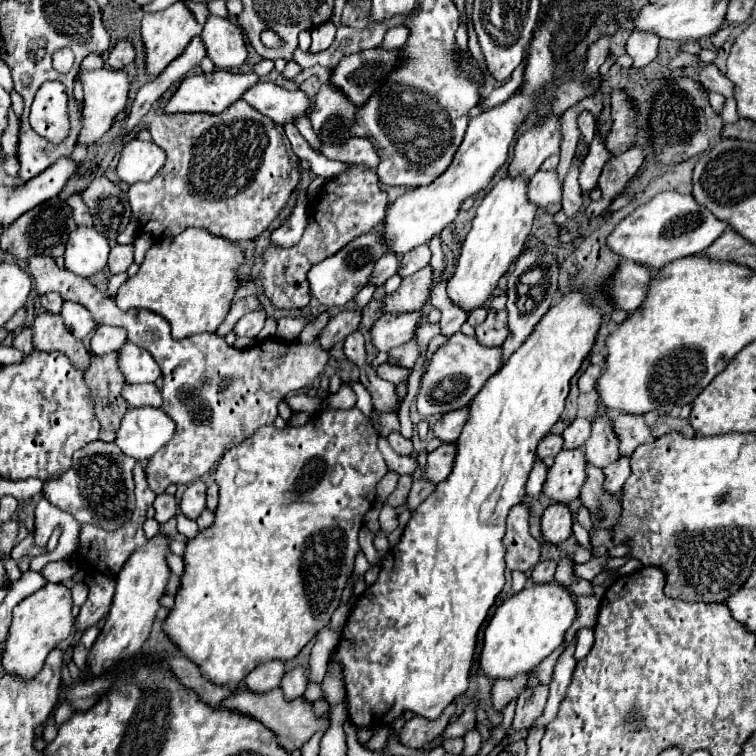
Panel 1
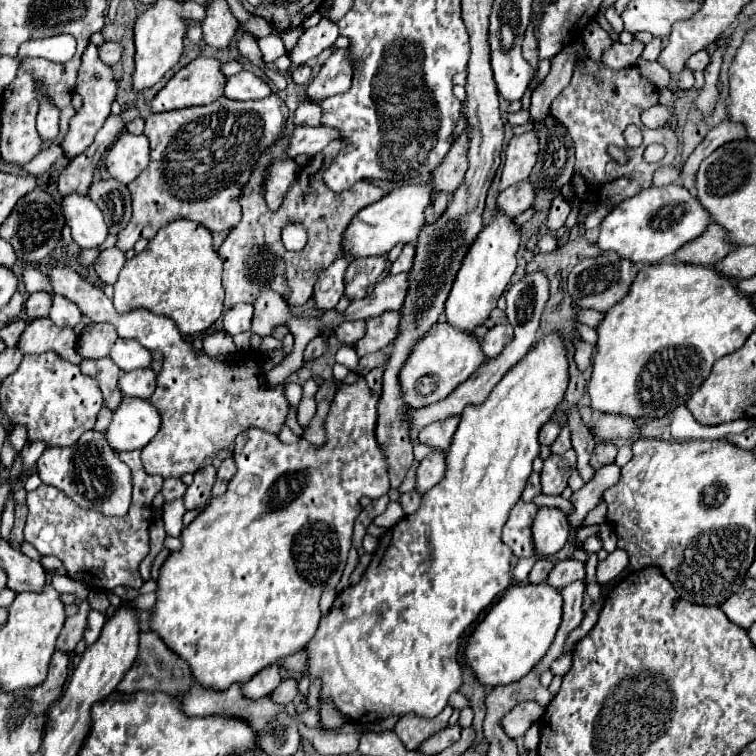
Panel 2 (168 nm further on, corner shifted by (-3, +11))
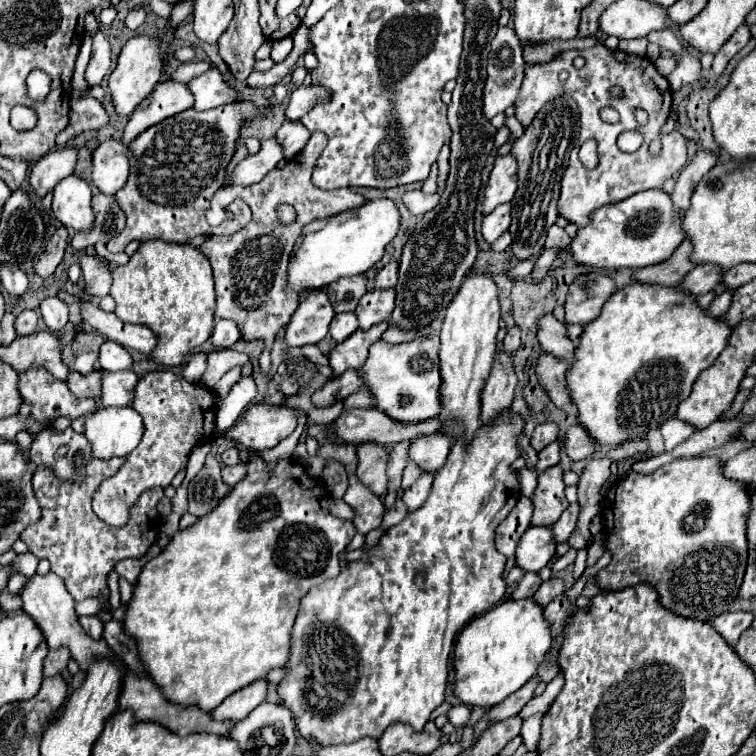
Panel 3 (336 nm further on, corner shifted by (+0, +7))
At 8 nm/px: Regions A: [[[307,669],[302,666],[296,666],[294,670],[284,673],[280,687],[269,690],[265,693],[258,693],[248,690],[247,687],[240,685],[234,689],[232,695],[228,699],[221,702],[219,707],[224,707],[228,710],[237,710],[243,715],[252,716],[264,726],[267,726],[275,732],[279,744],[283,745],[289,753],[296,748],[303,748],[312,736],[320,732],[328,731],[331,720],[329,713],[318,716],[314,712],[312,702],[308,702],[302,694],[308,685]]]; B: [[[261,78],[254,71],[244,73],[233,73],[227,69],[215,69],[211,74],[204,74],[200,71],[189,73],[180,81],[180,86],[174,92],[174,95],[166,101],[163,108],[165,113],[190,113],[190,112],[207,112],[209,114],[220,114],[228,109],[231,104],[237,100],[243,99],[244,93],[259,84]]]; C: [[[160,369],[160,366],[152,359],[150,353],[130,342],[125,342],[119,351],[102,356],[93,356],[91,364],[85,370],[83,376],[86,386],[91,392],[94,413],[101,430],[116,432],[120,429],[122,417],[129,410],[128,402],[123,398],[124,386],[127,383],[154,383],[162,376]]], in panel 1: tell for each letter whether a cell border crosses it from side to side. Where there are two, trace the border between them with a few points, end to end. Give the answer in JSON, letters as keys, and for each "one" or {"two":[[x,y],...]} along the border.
{"A":{"two":[[281,687],[283,694],[287,698],[292,699],[301,696]]},"B":"one","C":{"two":[[118,351],[119,370],[127,382]]}}

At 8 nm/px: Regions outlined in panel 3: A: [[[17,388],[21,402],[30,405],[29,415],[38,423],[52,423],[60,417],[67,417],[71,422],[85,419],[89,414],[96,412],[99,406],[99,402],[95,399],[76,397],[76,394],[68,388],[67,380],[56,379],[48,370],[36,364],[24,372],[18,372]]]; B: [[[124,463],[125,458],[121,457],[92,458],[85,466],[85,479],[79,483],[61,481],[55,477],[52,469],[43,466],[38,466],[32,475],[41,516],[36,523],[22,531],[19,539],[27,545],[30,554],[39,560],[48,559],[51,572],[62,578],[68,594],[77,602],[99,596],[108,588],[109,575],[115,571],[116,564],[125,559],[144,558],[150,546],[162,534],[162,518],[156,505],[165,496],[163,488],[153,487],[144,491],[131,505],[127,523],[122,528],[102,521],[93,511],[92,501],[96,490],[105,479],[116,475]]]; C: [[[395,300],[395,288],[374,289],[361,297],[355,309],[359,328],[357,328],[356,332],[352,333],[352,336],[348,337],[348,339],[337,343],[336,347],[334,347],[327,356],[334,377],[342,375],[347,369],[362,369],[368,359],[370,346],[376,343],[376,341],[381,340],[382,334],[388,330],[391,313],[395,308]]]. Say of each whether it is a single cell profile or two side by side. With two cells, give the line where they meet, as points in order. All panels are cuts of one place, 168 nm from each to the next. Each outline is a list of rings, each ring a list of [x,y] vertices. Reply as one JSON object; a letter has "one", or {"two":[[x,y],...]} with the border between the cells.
{"A":"one","B":"one","C":{"two":[[389,321],[382,320],[377,322],[367,330],[358,328]]}}

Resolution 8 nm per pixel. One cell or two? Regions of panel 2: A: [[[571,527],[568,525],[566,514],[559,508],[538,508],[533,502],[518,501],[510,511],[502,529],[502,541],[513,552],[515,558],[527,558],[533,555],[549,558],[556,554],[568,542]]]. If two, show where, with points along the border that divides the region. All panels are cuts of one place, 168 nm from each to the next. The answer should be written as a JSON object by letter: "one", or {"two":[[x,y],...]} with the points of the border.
{"A":{"two":[[538,508],[530,528],[533,550],[536,554]]}}

